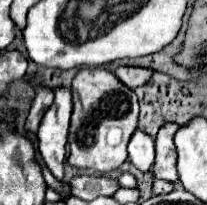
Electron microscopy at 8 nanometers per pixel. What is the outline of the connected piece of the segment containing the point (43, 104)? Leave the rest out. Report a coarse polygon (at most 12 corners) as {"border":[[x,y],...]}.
{"border":[[36,91],[32,101],[26,133],[36,133],[44,113],[52,105],[54,93]]}

